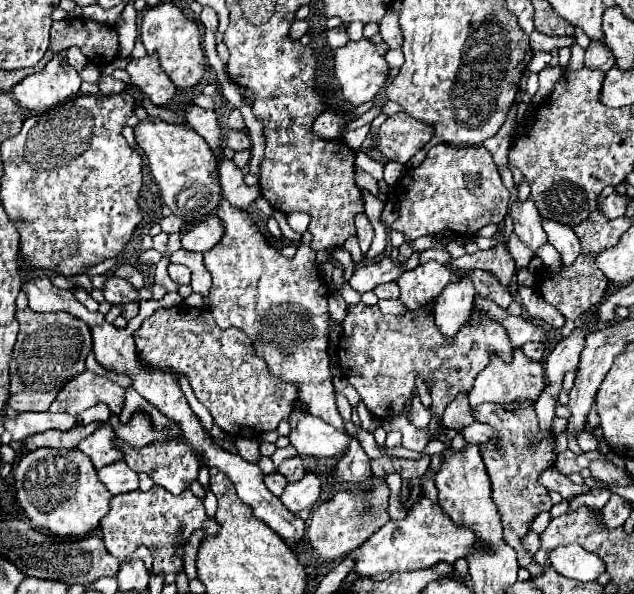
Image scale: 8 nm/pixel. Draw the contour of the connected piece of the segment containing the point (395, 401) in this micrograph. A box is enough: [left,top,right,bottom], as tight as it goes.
[339,303,513,421]

